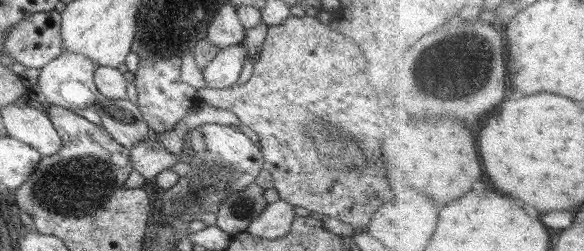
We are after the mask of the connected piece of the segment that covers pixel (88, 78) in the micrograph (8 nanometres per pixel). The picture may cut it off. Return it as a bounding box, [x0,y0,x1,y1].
[28,52,101,112]

